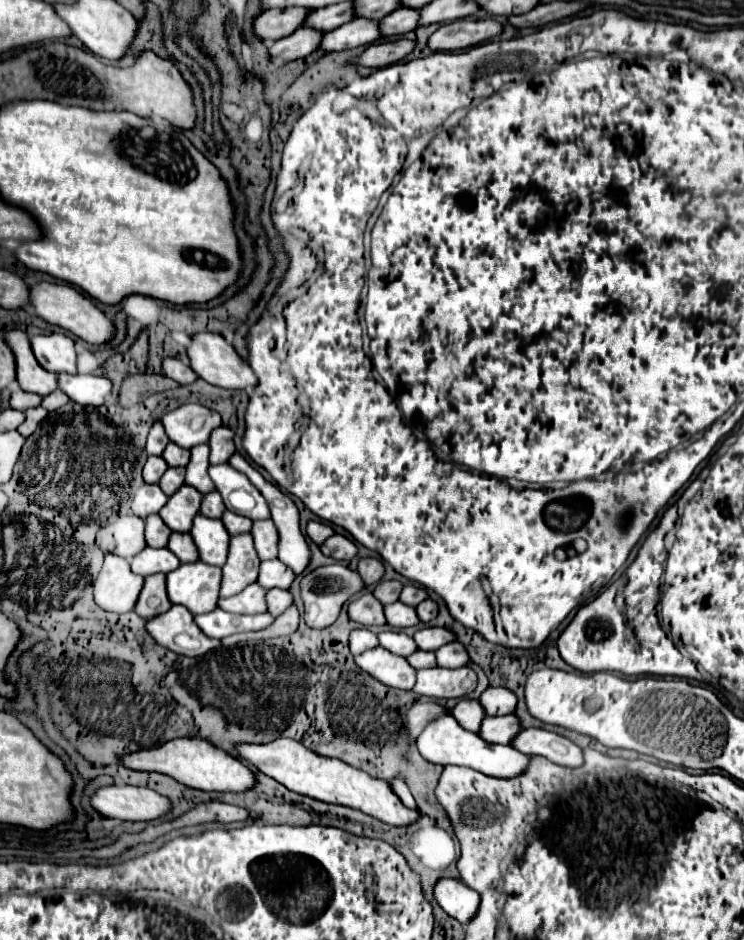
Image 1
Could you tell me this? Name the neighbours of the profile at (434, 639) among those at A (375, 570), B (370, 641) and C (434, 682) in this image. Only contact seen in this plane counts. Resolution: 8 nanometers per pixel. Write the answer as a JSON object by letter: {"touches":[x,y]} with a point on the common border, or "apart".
{"A":"apart","B":"apart","C":"apart"}

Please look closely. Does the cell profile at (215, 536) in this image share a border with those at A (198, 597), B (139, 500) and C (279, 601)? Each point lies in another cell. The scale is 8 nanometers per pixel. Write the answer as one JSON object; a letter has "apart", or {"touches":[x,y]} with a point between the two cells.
{"A":{"touches":[209,563]},"B":"apart","C":"apart"}

